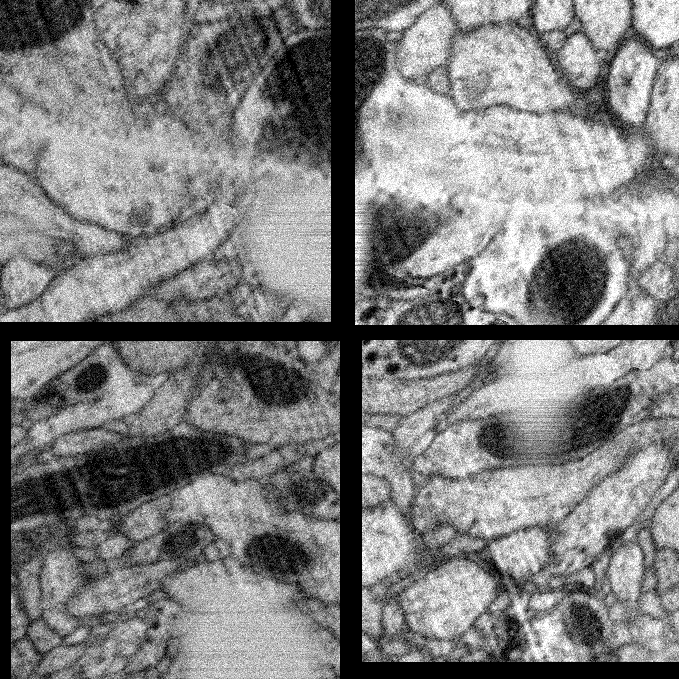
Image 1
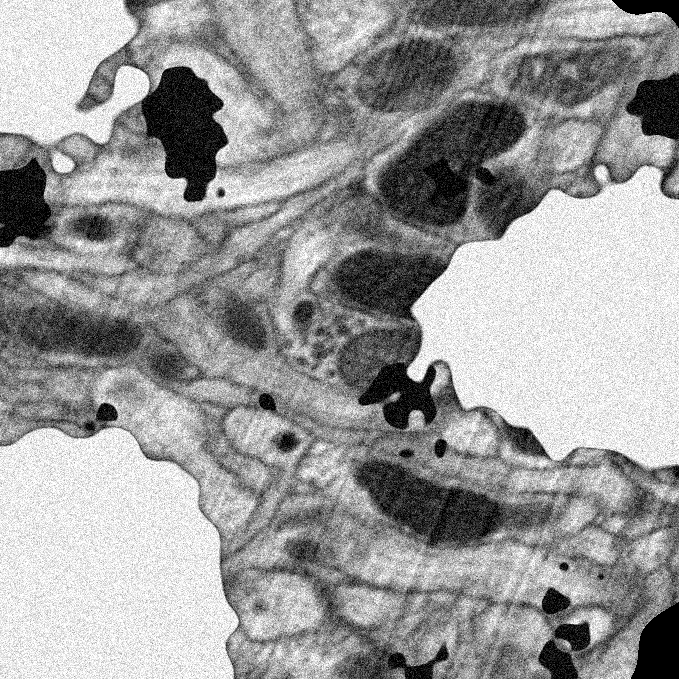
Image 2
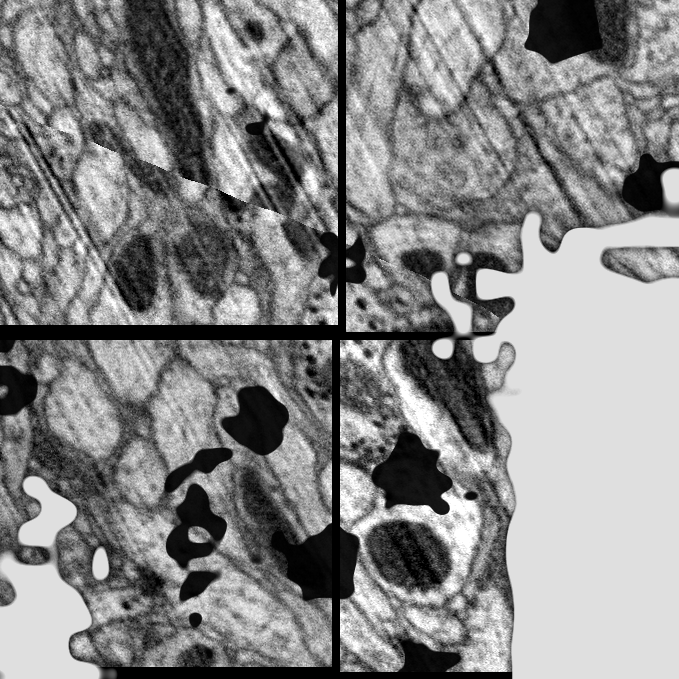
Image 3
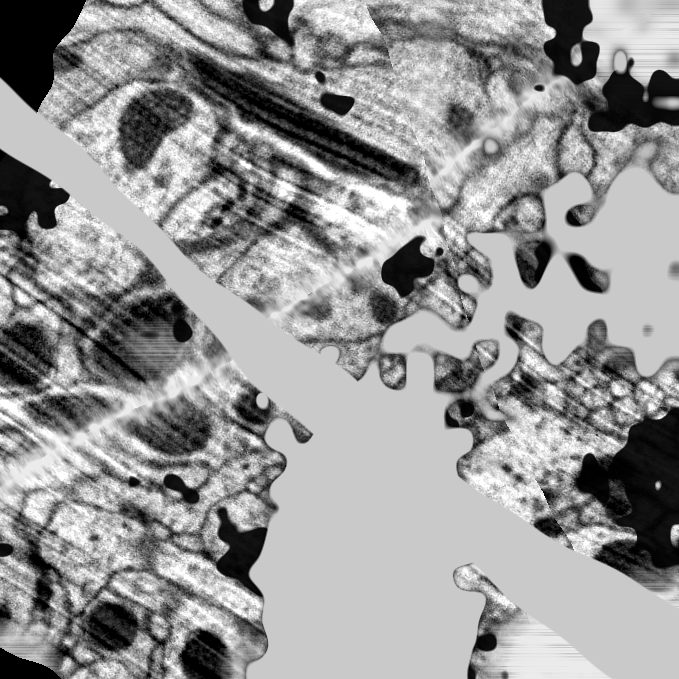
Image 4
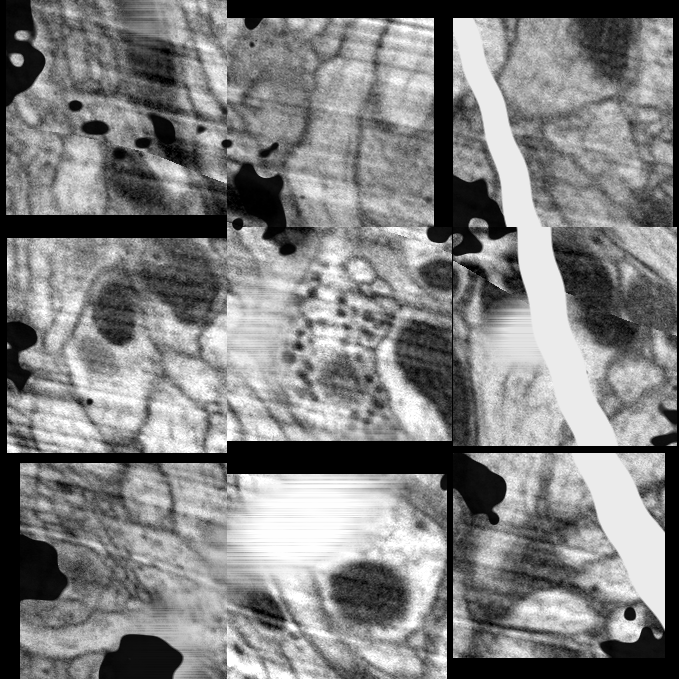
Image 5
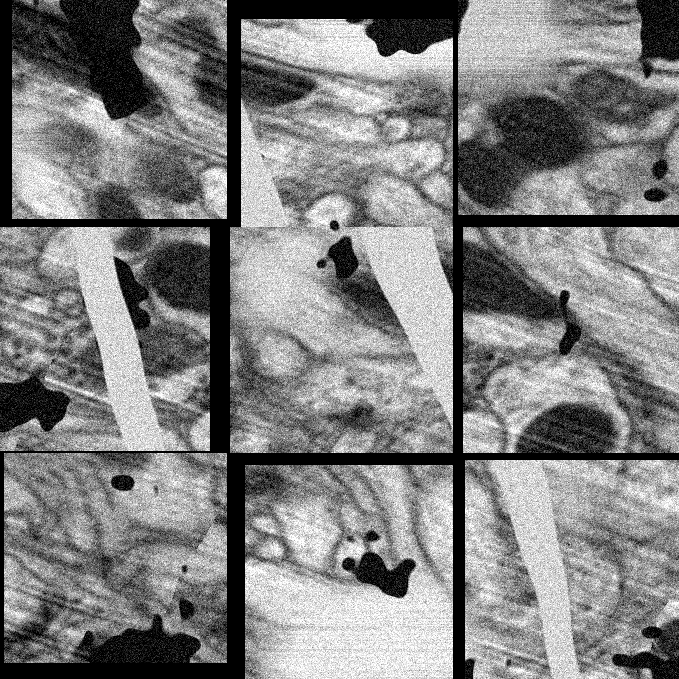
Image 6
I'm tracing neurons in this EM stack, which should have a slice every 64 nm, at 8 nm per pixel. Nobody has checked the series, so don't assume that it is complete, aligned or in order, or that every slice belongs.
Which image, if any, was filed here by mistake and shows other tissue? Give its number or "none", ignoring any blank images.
4

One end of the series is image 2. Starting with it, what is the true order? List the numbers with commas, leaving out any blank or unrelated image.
2, 1, 6, 3, 5

